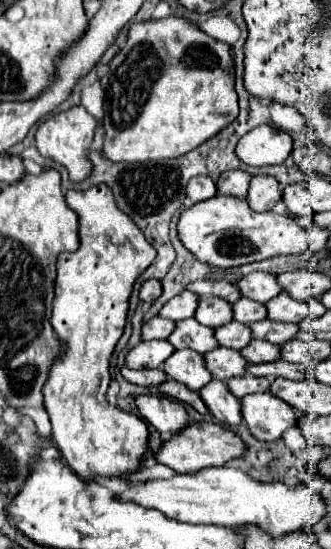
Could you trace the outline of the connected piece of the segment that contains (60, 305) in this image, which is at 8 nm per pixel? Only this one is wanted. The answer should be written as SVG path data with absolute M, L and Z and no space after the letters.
M107 184L91 186L85 192L69 190L65 200L79 216L79 250L63 252L57 258L51 326L61 342L61 354L49 368L43 406L53 426L51 436L69 468L83 480L91 480L93 474L117 478L141 466L141 454L147 452L147 424L137 414L107 402L109 358L125 330L133 284L157 252L133 220L117 208Z

